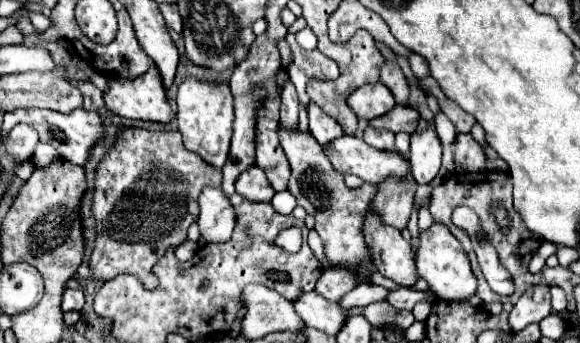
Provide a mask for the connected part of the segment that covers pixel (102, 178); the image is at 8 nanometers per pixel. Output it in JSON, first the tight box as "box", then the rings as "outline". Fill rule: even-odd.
{"box":[90,128,222,286],"outline":[[[126,128],[116,146],[98,166],[94,190],[96,246],[90,270],[98,280],[118,274],[134,274],[148,286],[156,286],[152,266],[166,250],[186,240],[186,230],[198,220],[198,196],[204,186],[220,186],[222,172],[208,166],[198,154],[184,148],[180,132],[148,132]]]}

